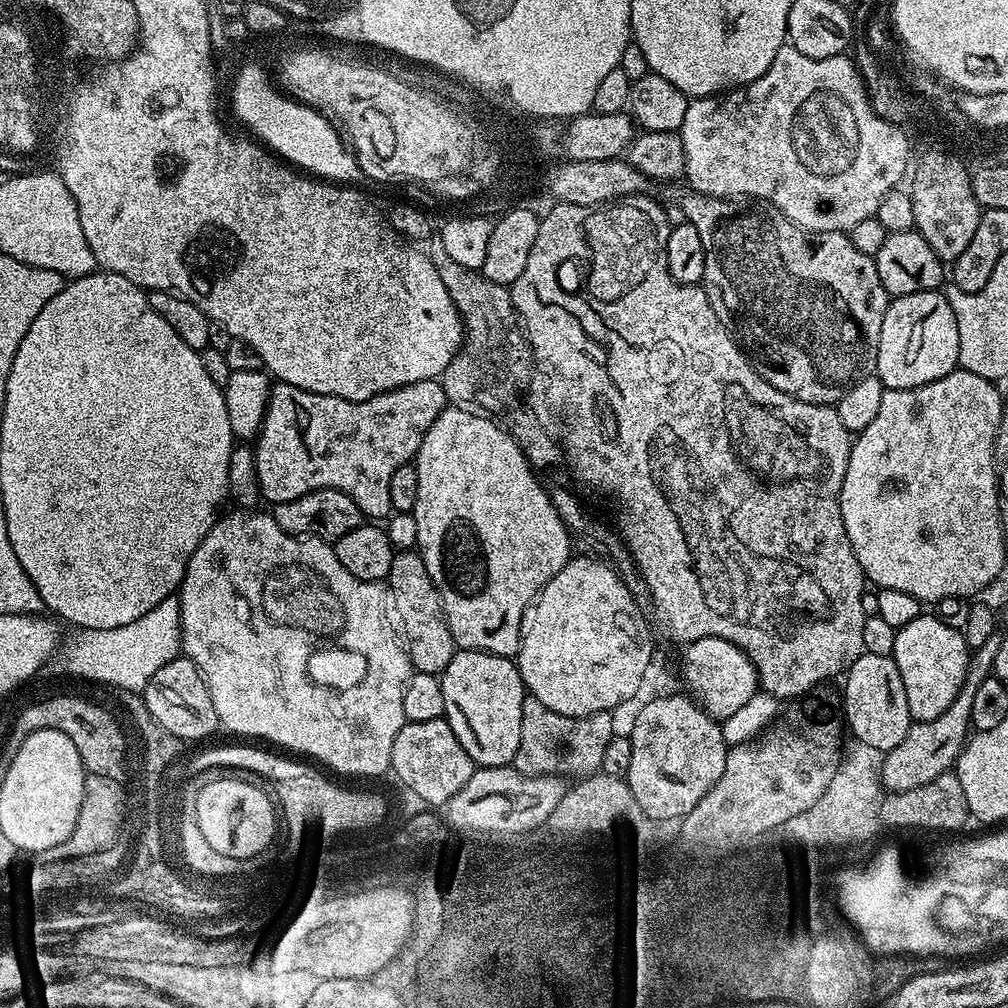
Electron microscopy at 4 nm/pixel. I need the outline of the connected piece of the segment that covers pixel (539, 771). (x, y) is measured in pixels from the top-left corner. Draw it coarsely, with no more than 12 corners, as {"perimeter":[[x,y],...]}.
{"perimeter":[[525,695],[515,769],[595,773],[612,712],[558,714]]}

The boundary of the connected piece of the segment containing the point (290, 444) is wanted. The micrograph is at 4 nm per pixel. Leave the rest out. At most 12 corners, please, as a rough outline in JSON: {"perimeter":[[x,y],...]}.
{"perimeter":[[439,379],[369,400],[273,383],[260,495],[319,488],[365,517],[448,399]]}

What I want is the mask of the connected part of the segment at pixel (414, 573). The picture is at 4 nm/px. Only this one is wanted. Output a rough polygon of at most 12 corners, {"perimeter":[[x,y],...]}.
{"perimeter":[[419,551],[386,583],[413,669],[439,676],[458,649]]}

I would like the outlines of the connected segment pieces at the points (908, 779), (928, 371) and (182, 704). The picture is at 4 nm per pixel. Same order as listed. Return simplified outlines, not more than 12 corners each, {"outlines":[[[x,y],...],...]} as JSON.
{"outlines":[[[1001,637],[968,657],[958,698],[917,720],[884,757],[889,793],[934,782],[970,736],[974,693],[992,671]],[[943,291],[897,296],[874,369],[885,389],[926,386],[960,363]],[[166,662],[144,705],[177,741],[221,727],[194,662]]]}

